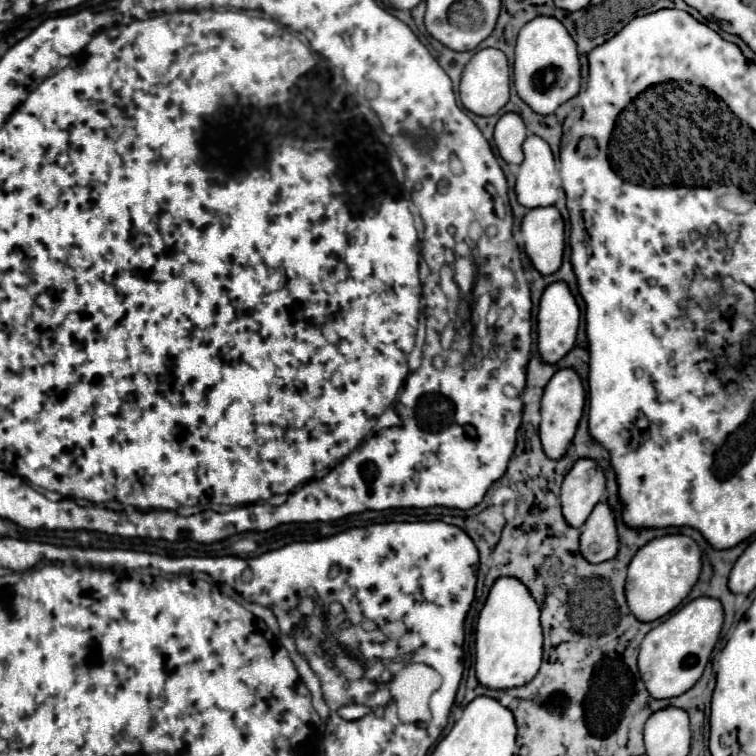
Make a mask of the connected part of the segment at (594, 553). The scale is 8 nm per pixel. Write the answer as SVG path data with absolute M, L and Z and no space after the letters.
M597 503L587 521L583 523L579 549L589 563L603 563L617 555L619 549L617 527L615 517L607 503Z

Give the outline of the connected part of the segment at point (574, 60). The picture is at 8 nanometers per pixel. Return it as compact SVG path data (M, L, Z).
M535 17L517 37L513 79L517 95L539 115L553 113L561 103L575 97L581 89L577 43L555 17Z

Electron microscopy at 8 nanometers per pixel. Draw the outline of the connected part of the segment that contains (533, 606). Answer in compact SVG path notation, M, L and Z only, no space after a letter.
M513 577L497 579L485 607L479 613L475 631L477 681L489 689L513 689L527 685L539 671L541 653L543 631L539 623L539 605L521 581Z

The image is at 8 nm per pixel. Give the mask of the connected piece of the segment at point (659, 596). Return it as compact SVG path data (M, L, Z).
M665 535L649 541L645 547L637 551L633 561L629 563L625 597L629 601L629 609L639 621L655 621L667 613L671 613L697 583L701 573L701 551L697 543L687 535Z

